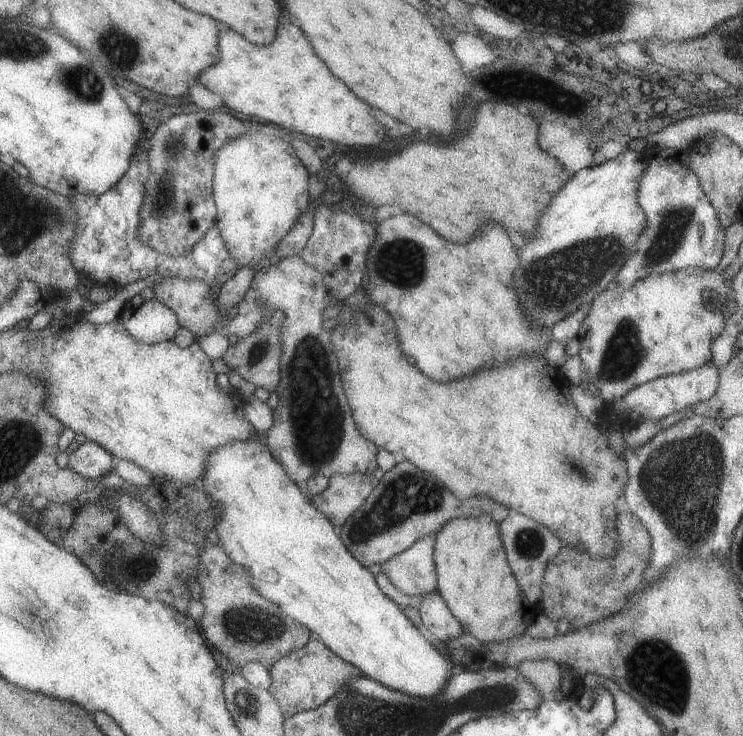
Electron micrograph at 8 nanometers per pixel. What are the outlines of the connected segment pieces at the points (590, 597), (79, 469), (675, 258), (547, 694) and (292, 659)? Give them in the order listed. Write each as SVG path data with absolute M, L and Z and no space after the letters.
M624 508L617 513L615 530L619 548L613 558L591 558L573 546L563 545L547 563L541 582L539 608L549 620L566 618L571 629L595 624L603 618L621 613L627 598L642 586L642 575L651 556L651 538L645 526Z
M85 441L68 453L67 467L85 478L99 481L99 478L103 478L105 474L114 470L112 458L99 444Z
M657 146L644 152L647 164L637 184L637 204L645 216L645 228L614 281L625 290L647 276L684 268L712 270L721 260L724 230L715 209L703 194L697 176L685 164L686 154L686 151Z
M523 660L516 668L517 672L525 676L525 680L529 680L543 698L550 699L553 692L559 688L561 673L558 663L553 660Z
M310 633L309 642L303 648L292 650L276 660L268 671L271 684L266 688L267 692L277 700L282 717L286 719L295 713L314 709L323 704L330 696L337 694L337 690L345 684L345 680L353 676L357 670L333 654L321 640Z

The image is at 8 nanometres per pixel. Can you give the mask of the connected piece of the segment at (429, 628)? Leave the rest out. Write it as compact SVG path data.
M437 590L424 594L417 610L422 630L434 640L445 643L464 632Z

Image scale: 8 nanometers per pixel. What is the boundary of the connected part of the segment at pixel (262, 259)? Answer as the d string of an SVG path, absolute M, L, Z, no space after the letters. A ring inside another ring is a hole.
M249 130L235 140L229 140L213 154L212 194L216 206L216 227L229 256L237 262L237 268L253 268L254 271L271 266L275 256L275 246L291 230L295 220L311 210L308 194L307 172L293 148L286 140L269 135L260 130Z

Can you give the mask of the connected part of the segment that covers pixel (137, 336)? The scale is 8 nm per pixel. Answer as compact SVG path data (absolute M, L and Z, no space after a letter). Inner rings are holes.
M139 294L125 303L119 320L137 342L148 345L172 340L179 326L177 316L163 302L145 300Z

